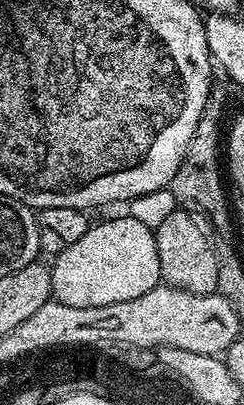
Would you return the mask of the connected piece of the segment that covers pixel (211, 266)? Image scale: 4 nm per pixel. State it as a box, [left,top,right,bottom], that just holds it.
[154,207,218,295]

